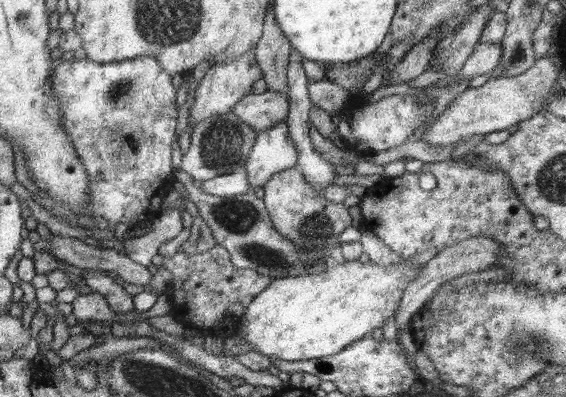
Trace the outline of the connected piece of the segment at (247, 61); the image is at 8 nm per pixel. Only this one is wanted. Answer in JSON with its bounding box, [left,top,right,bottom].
[189,50,263,126]

